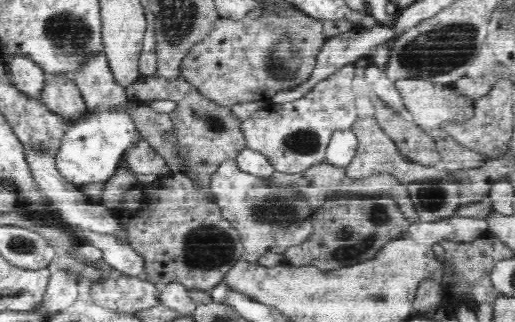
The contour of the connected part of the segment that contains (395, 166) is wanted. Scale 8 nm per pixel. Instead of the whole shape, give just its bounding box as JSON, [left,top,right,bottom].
[346,117,458,183]

